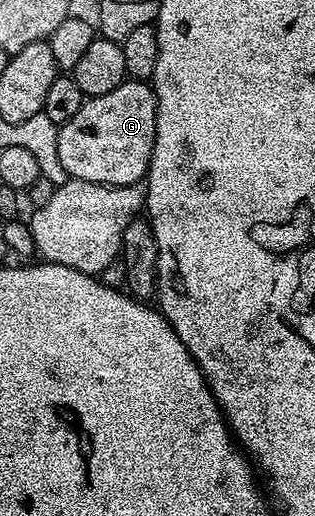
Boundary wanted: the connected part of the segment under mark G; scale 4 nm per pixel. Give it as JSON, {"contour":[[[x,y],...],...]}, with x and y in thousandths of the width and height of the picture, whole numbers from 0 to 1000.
{"contour":[[[400,155],[378,171],[327,178],[327,186],[273,190],[270,200],[184,250],[187,310],[213,326],[222,345],[308,353],[317,360],[432,360],[470,339],[479,295],[492,287],[492,225],[498,188],[473,159]]]}

